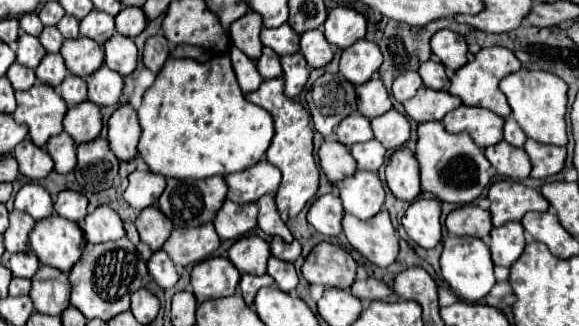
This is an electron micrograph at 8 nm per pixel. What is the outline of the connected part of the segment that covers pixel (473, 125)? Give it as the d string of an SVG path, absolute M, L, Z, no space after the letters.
M459 106L457 110L445 114L443 126L451 134L467 132L479 148L493 146L503 140L505 120L491 110L479 106Z

